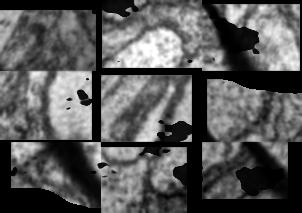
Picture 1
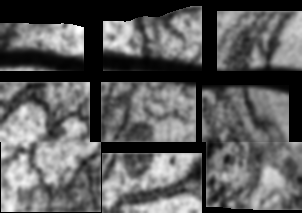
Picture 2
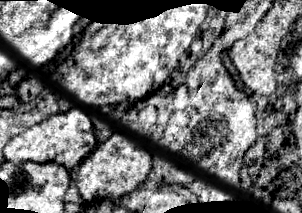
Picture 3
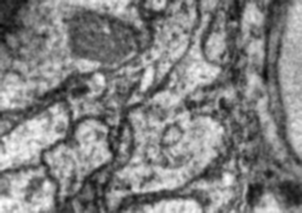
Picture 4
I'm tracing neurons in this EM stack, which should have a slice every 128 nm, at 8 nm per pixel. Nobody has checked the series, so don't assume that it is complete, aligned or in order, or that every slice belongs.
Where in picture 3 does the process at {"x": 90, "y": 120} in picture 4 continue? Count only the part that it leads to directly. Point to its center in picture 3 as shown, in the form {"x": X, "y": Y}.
{"x": 122, "y": 163}

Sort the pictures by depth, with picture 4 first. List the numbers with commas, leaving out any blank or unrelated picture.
4, 2, 1, 3

